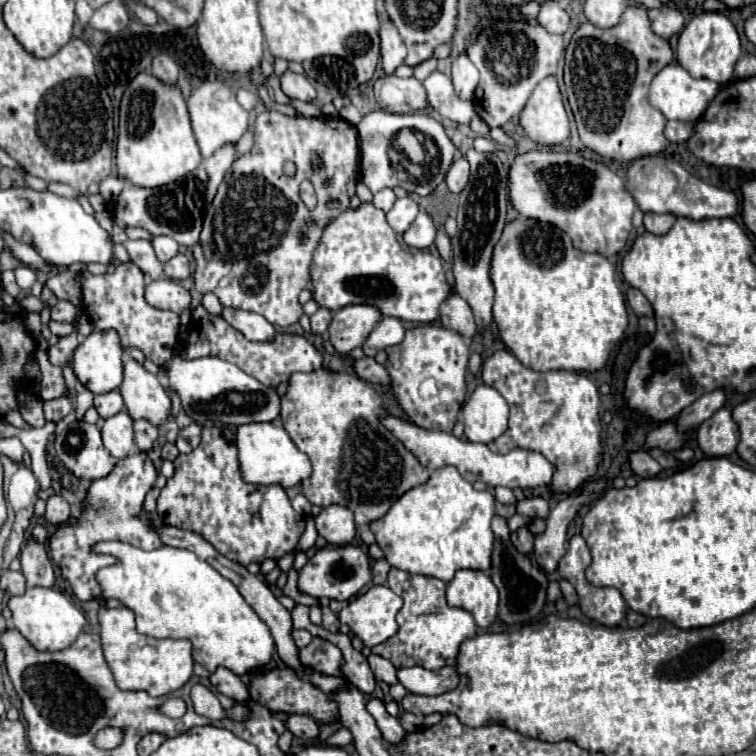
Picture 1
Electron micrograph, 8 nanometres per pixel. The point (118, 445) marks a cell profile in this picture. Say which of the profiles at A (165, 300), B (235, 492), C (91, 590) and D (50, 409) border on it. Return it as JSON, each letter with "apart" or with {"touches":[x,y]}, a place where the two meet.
{"A":"apart","B":"apart","C":{"touches":[126,456]},"D":"apart"}

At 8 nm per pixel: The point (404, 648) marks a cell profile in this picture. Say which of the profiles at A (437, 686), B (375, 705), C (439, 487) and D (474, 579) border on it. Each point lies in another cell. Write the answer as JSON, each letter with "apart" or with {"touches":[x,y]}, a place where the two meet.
{"A":{"touches":[425,667]},"B":"apart","C":{"touches":[420,574]},"D":{"touches":[460,608]}}

